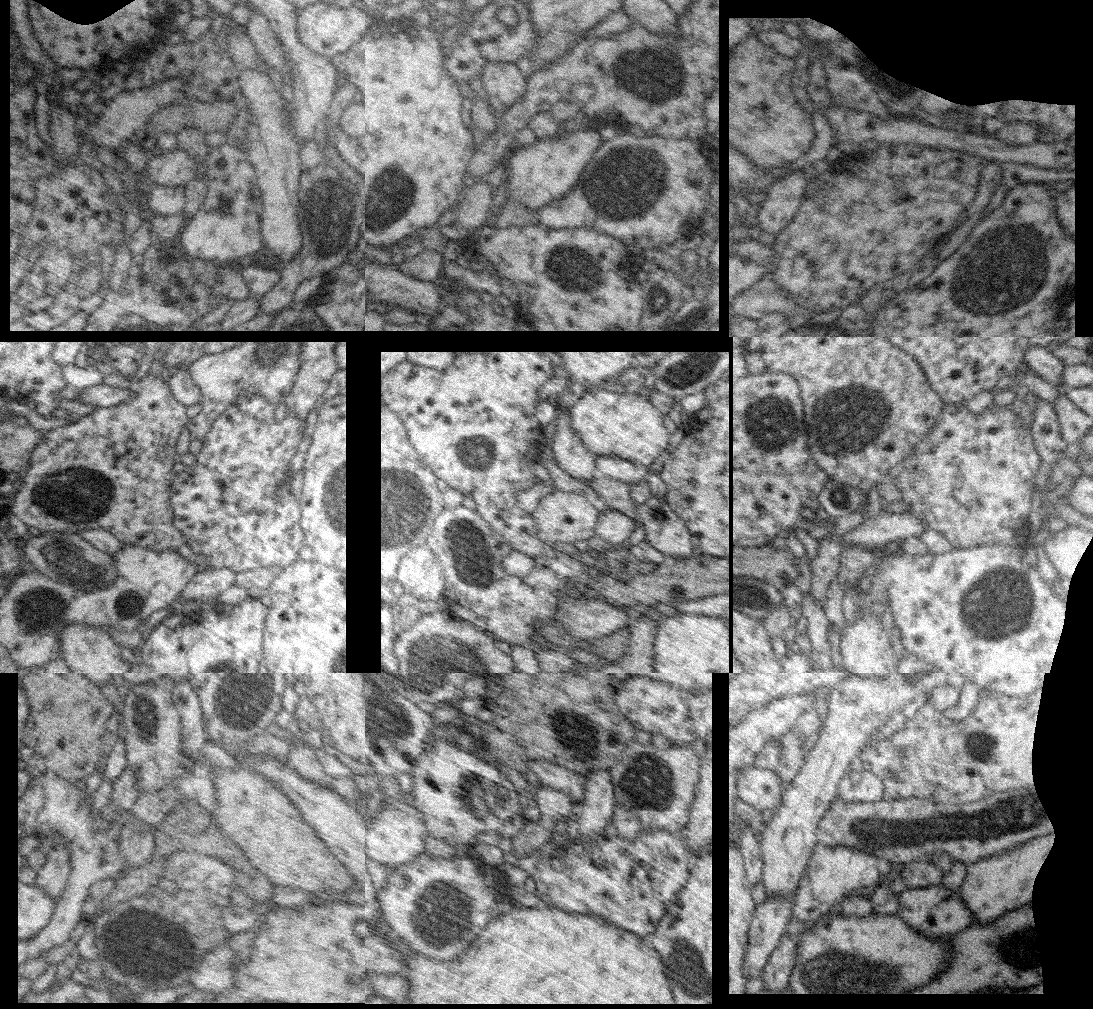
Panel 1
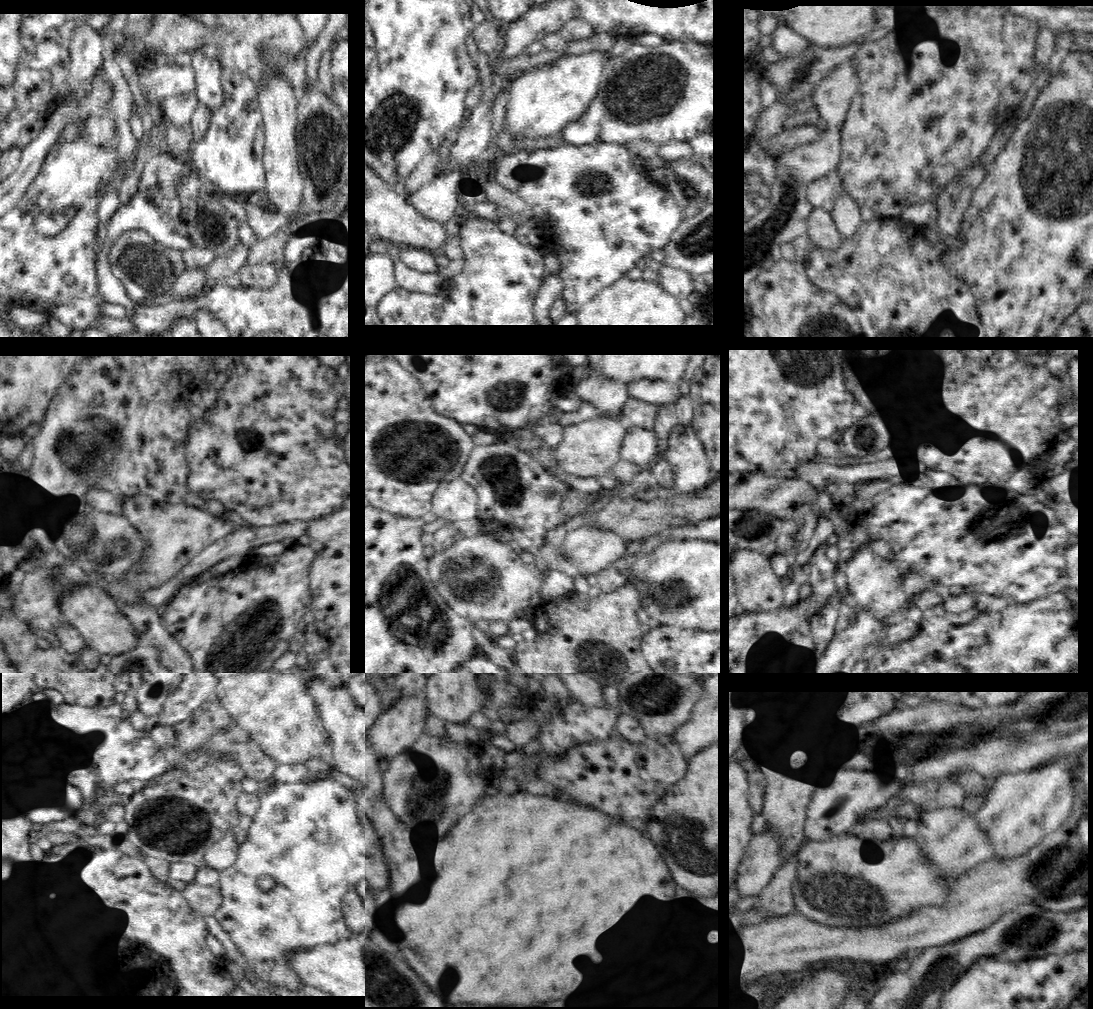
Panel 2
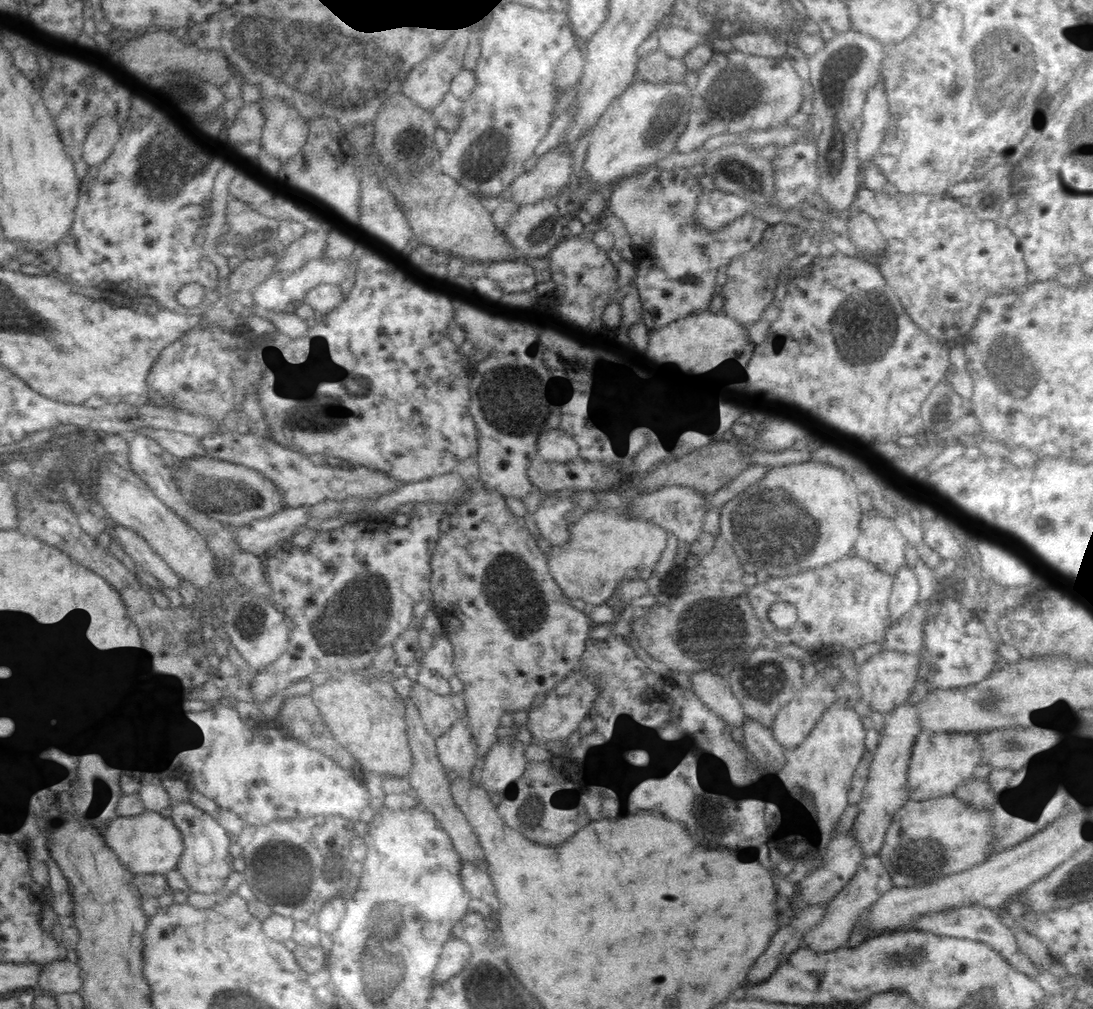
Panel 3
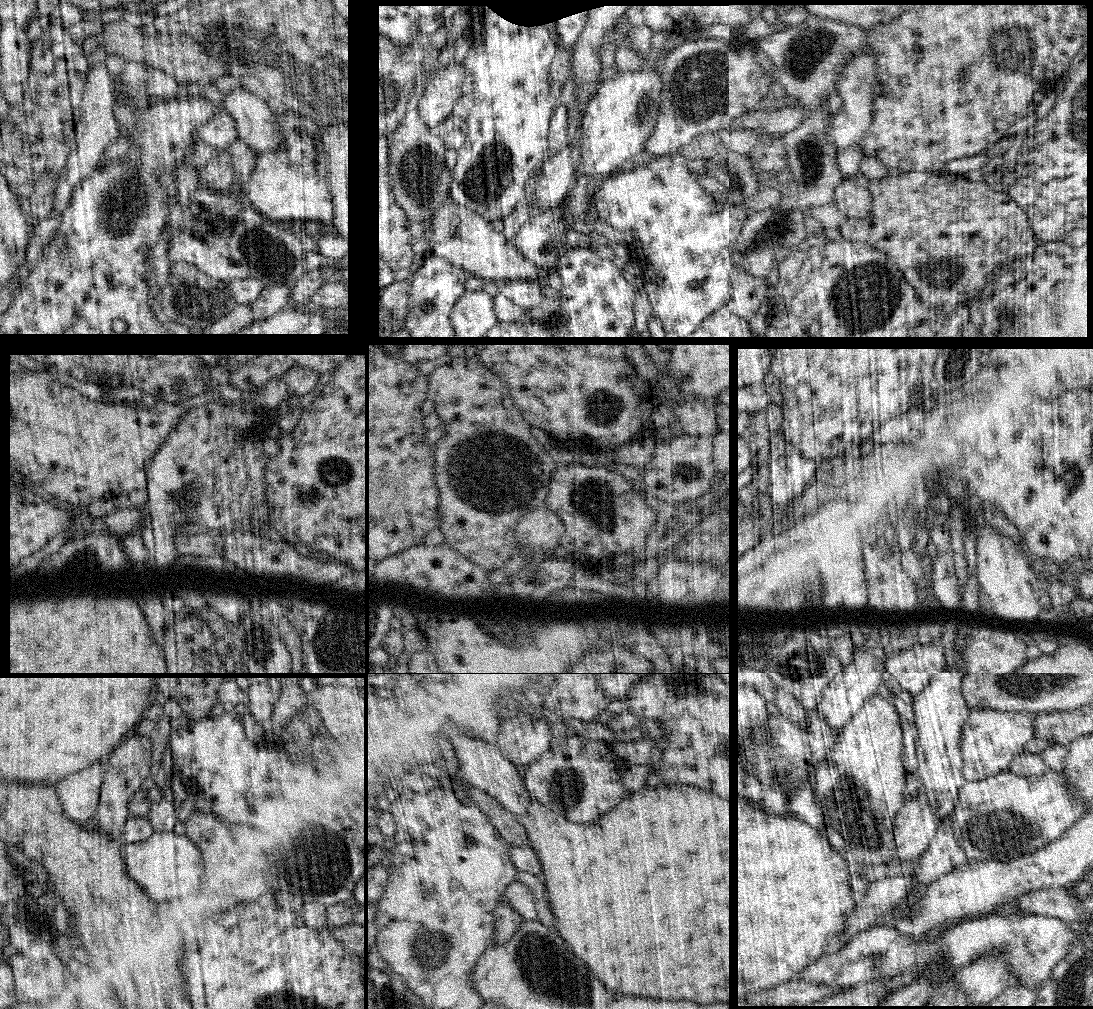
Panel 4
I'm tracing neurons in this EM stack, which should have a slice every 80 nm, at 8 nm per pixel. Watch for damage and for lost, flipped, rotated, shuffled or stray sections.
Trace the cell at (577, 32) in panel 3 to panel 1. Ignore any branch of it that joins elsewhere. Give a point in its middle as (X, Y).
(505, 80)

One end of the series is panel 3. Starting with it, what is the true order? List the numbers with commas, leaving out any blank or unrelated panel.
3, 4, 2, 1

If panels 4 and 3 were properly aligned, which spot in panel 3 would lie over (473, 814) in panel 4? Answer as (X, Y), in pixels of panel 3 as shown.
(442, 838)

